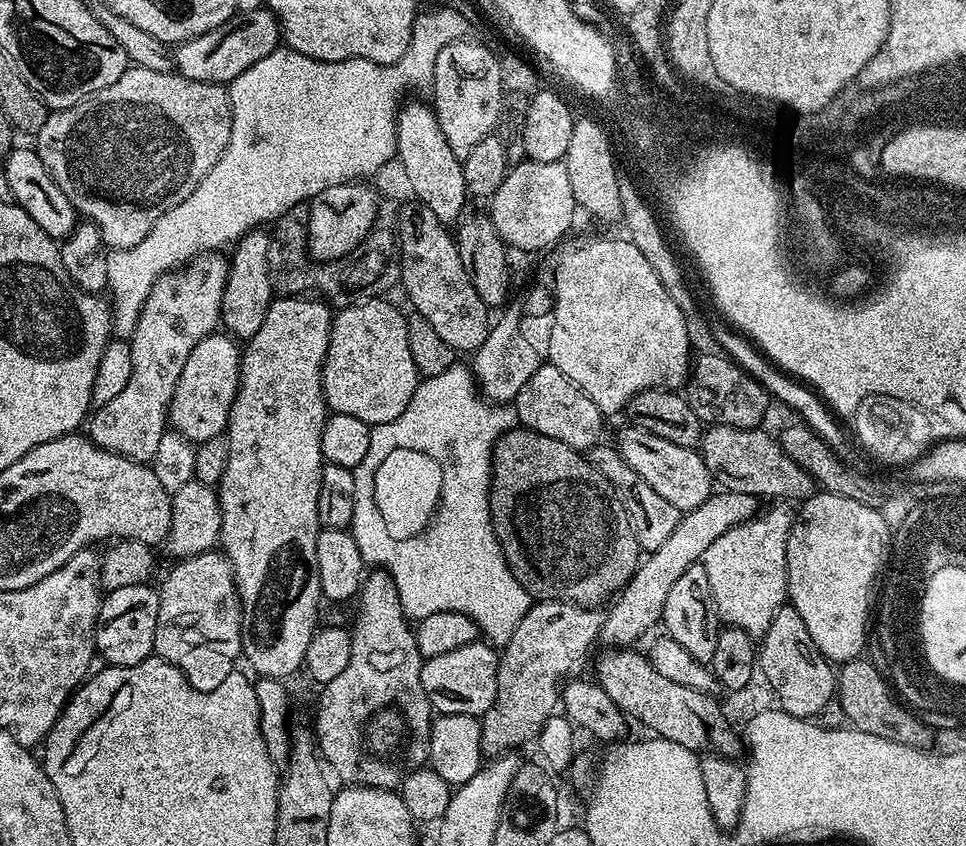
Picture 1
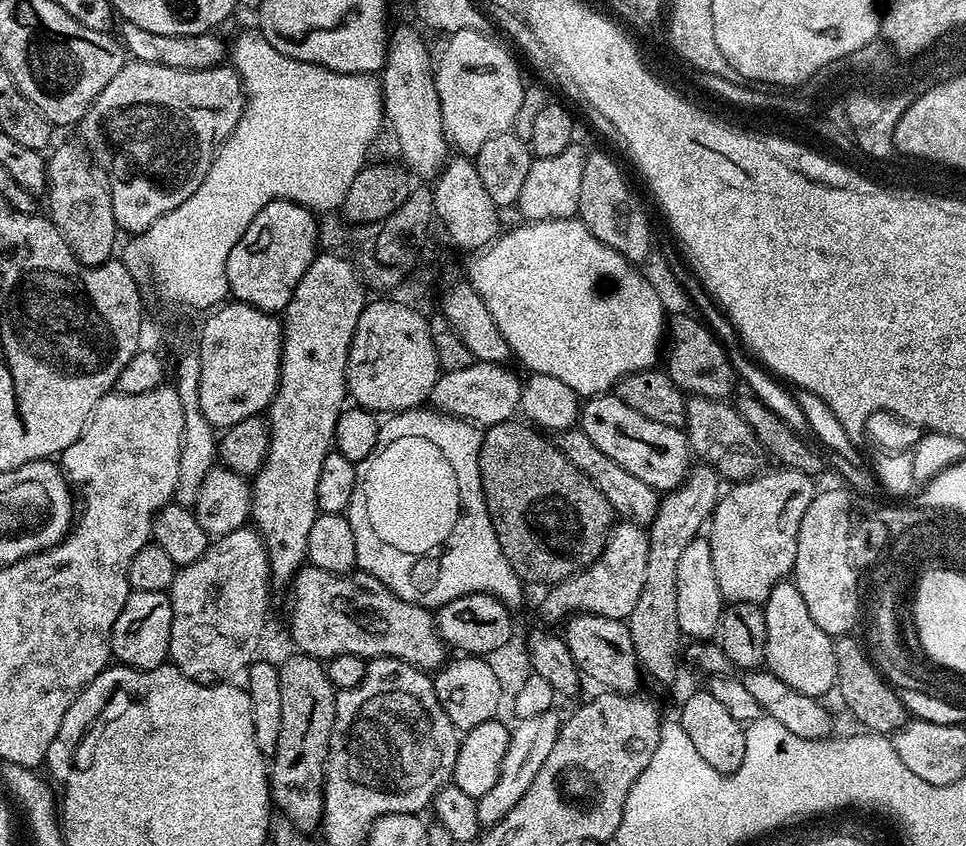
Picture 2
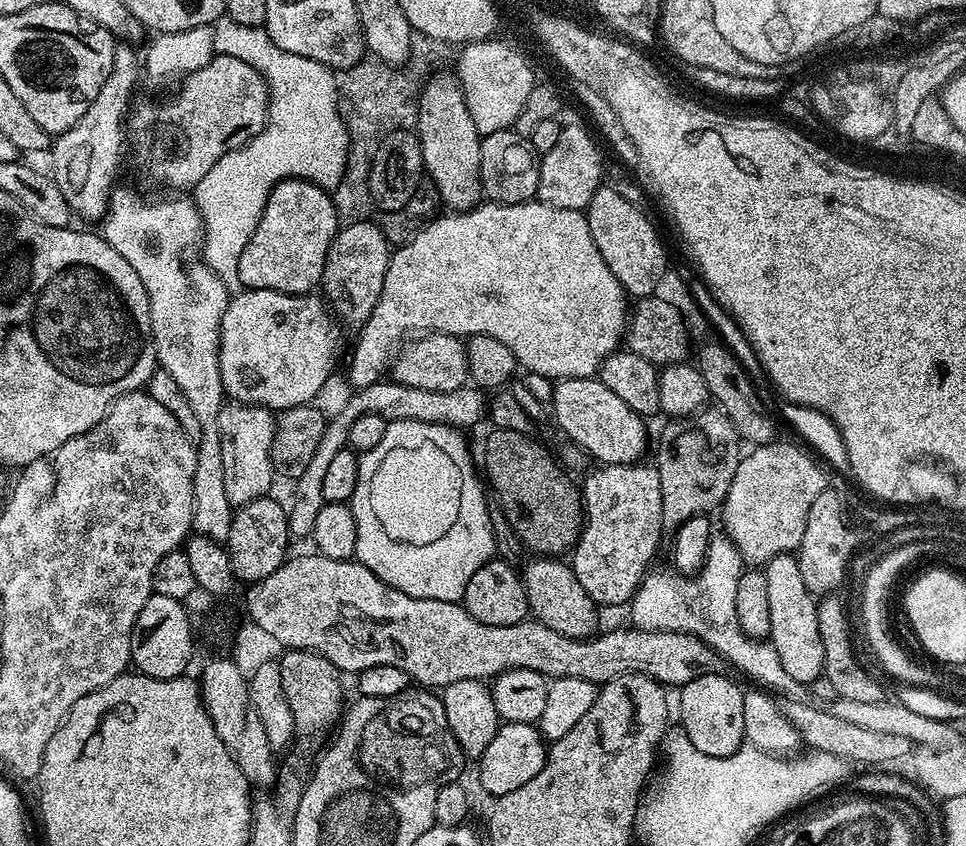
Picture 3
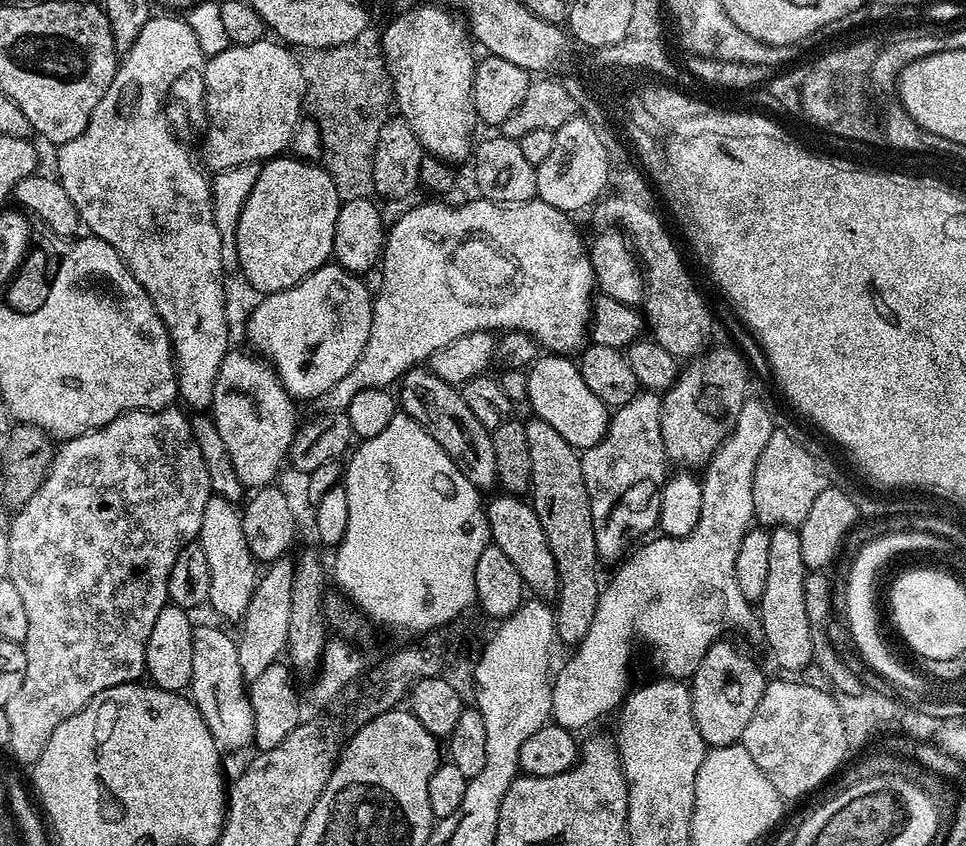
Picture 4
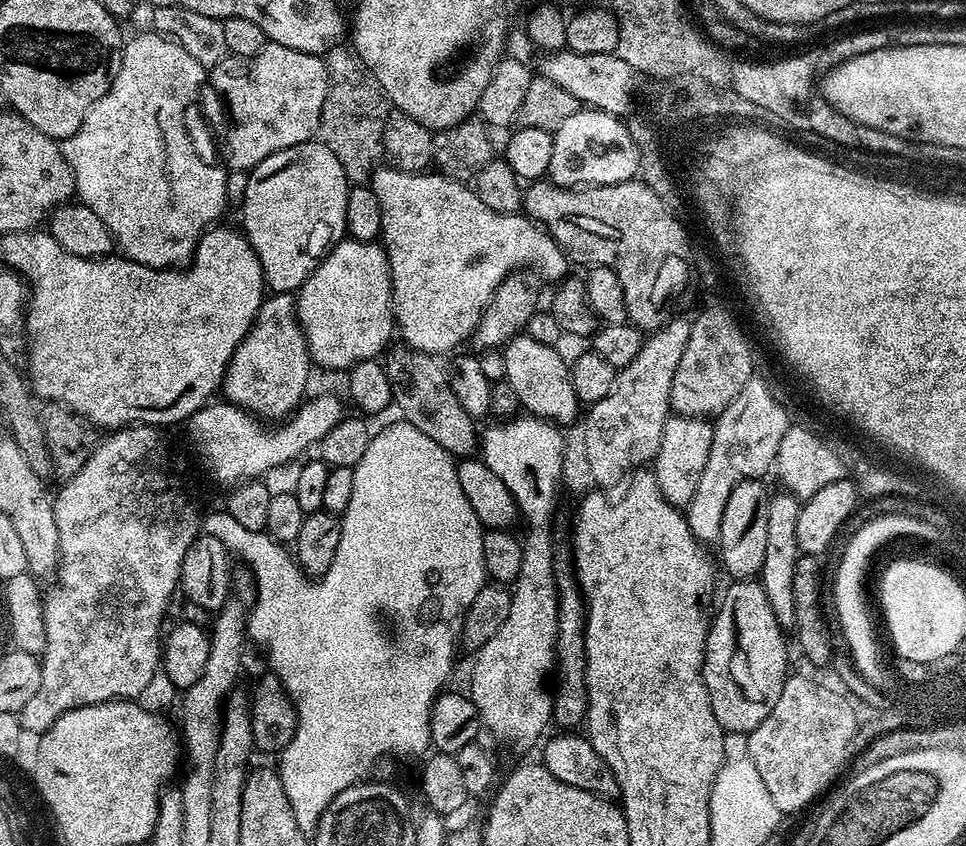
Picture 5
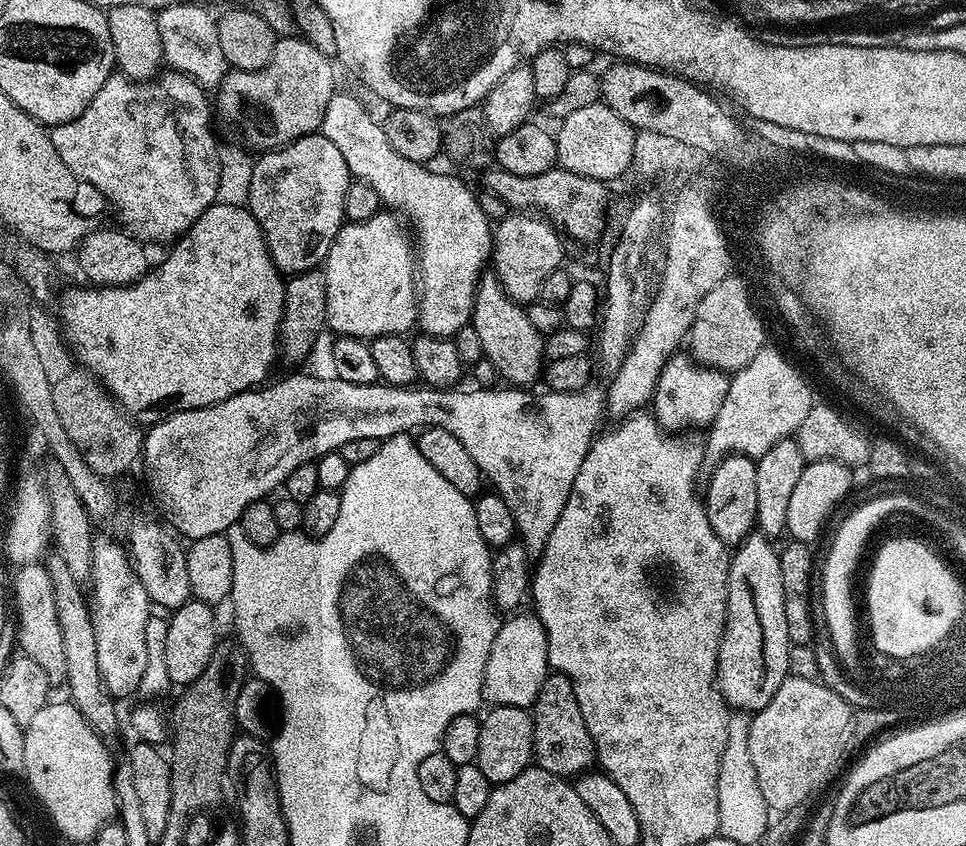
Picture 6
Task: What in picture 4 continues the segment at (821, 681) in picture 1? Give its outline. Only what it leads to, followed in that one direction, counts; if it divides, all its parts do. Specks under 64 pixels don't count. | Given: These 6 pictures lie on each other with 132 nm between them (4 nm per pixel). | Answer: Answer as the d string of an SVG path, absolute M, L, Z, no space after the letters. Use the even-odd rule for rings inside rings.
M776 526L770 531L770 559L766 562L766 590L762 590L762 598L758 601L758 624L764 631L764 640L776 659L780 668L785 668L785 673L799 674L806 665L813 663L814 642L810 630L810 618L806 618L806 590L804 578L806 569L802 562L802 542L800 533L792 526Z

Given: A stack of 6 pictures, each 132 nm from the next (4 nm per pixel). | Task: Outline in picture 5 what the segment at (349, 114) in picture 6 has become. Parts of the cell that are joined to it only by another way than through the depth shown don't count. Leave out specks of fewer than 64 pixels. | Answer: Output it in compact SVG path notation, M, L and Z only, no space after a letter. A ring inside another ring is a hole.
M380 166L372 174L370 187L378 206L382 206L380 236L392 272L392 315L399 339L419 352L451 353L456 350L451 348L471 337L488 299L507 276L517 270L531 270L541 281L559 282L569 275L570 261L536 221L523 214L498 214L467 183L439 174L428 175Z

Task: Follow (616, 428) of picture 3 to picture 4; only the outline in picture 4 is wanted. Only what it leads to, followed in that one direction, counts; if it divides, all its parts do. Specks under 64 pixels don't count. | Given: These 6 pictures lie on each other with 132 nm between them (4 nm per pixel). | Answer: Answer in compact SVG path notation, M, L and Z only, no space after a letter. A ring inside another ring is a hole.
M541 354L528 373L528 398L527 407L532 407L531 415L535 419L547 422L570 446L577 450L583 450L594 446L608 429L610 409L603 404L586 382L582 382L580 365L575 359L564 354Z

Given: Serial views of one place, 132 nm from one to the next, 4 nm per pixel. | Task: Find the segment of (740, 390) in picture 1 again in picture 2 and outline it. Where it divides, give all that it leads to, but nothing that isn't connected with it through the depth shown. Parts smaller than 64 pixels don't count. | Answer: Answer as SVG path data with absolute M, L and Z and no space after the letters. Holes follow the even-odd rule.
M692 314L673 315L666 324L666 340L667 343L672 343L666 371L672 381L680 387L681 392L714 400L729 399L732 387L738 384L738 377L732 368L729 353L724 353L725 345L717 339L716 333L706 323Z

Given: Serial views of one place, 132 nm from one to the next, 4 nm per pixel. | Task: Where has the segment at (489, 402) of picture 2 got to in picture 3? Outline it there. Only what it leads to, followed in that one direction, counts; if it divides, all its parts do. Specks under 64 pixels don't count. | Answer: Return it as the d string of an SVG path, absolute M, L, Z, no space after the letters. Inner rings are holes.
M391 378L380 380L377 384L371 384L365 388L355 389L353 396L336 412L336 417L329 419L324 426L322 442L318 442L318 450L314 450L314 458L310 458L310 466L302 470L300 477L294 481L296 493L292 496L292 504L287 505L288 510L288 534L289 537L311 537L314 530L314 518L318 518L318 510L322 510L324 499L322 498L322 482L326 475L326 469L334 454L342 450L348 443L348 431L354 426L354 418L369 412L386 418L389 422L394 420L413 420L414 422L426 422L427 424L446 424L450 428L465 430L471 424L476 424L486 412L486 396L481 389L475 386L465 386L449 392L431 392L430 390L418 390L414 386L397 384Z

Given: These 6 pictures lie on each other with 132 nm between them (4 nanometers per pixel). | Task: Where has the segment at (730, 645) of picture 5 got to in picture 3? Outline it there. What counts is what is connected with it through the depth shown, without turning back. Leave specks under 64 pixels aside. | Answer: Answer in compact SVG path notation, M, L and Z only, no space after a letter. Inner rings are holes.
M720 672L708 673L694 678L679 689L680 720L679 727L686 730L690 742L697 750L711 756L729 756L745 747L744 738L744 693L730 677Z

